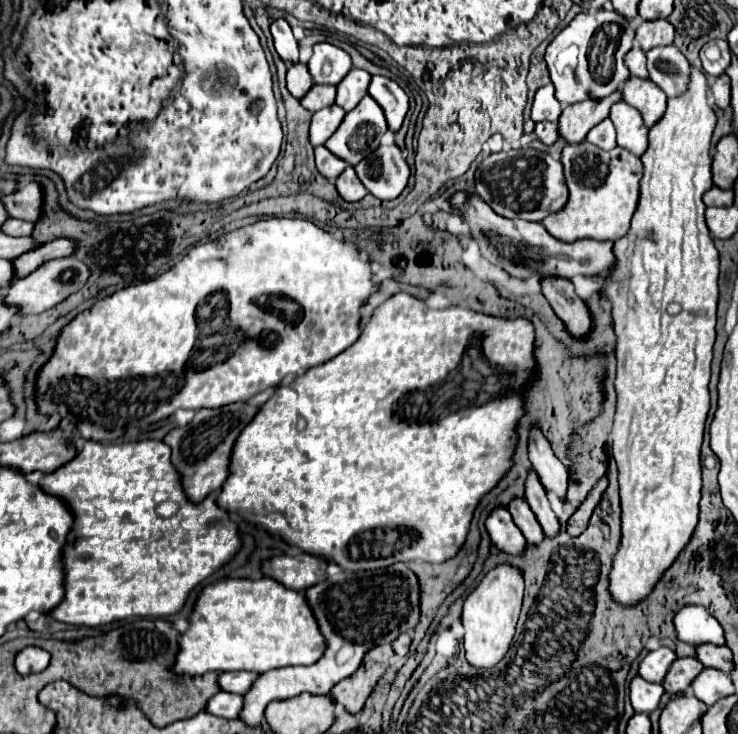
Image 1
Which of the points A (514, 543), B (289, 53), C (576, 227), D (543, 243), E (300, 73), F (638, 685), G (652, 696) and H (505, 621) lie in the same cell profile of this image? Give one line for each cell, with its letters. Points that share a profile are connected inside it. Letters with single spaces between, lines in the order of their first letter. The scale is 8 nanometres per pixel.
A
B
C
D
E
F G
H

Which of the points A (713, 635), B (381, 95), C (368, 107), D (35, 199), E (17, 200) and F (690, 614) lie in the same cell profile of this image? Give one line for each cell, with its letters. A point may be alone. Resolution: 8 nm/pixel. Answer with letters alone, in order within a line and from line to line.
A F
B
C
D E

